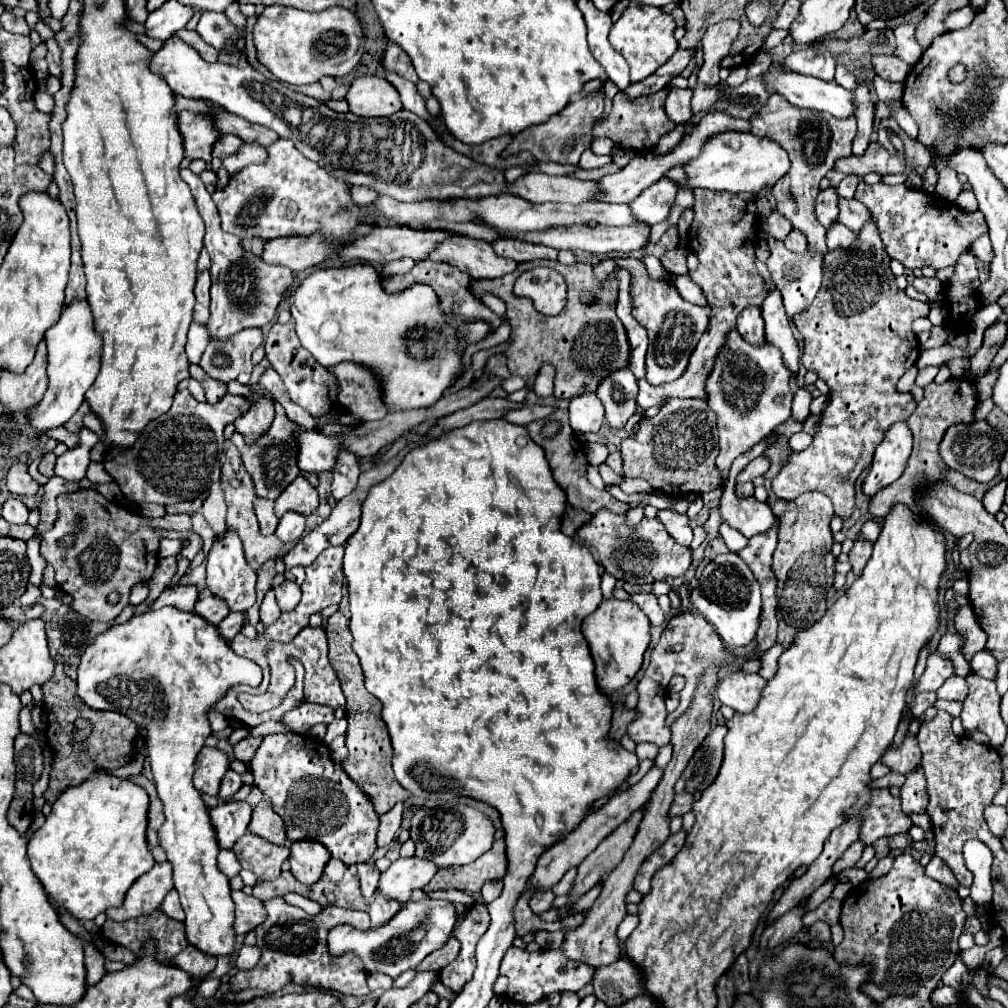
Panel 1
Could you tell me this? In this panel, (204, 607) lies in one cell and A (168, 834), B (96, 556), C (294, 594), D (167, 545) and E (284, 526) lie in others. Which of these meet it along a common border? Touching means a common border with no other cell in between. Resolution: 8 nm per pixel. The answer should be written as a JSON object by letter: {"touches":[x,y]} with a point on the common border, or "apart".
{"A":{"touches":[205,618]},"B":"apart","C":"apart","D":"apart","E":"apart"}

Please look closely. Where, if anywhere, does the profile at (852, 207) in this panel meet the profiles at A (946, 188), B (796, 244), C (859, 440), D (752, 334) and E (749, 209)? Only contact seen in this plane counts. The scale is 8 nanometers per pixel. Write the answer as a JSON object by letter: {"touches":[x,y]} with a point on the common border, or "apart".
{"A":"apart","B":"apart","C":{"touches":[864,224]},"D":"apart","E":"apart"}

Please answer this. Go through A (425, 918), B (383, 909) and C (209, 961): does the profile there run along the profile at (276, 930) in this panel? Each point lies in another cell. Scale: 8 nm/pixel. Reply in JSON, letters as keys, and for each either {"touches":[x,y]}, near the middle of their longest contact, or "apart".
{"A":{"touches":[346,952]},"B":{"touches":[369,918]},"C":"apart"}

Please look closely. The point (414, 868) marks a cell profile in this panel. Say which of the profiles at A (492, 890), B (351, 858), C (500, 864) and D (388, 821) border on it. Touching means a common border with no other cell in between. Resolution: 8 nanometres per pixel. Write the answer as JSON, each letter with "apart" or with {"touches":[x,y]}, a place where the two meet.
{"A":"apart","B":"apart","C":{"touches":[431,879]},"D":"apart"}

